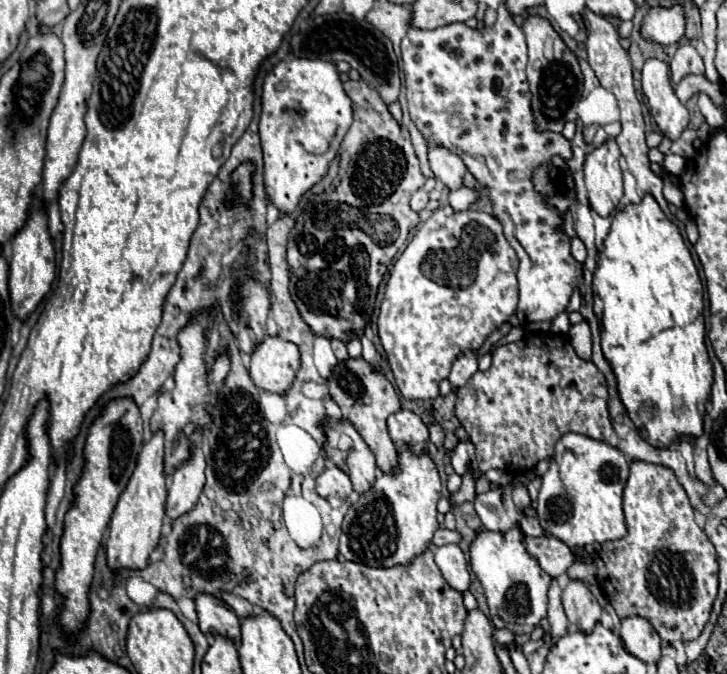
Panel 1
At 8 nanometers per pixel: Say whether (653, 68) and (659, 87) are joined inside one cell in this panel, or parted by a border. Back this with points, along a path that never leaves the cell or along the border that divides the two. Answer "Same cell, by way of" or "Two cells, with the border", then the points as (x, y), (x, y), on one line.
Same cell, by way of (659, 78)

